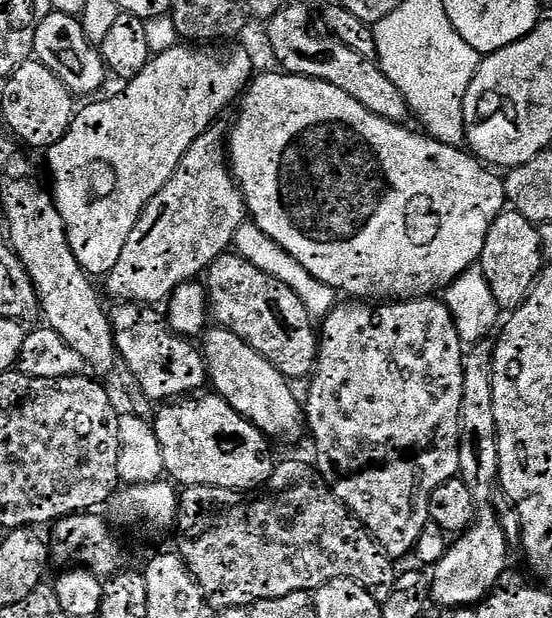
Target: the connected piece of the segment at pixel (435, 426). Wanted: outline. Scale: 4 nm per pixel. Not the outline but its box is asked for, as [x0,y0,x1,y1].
[306,297,465,561]

